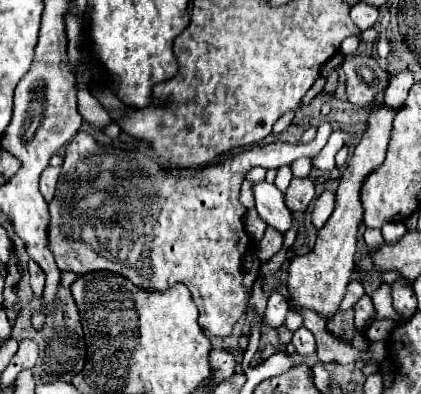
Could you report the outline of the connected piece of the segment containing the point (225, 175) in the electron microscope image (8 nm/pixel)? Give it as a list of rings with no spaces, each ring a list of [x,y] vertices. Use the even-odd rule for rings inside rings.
[[[330,123],[317,128],[314,140],[308,144],[291,145],[275,142],[263,146],[253,145],[231,154],[217,166],[209,166],[195,178],[173,180],[163,172],[163,164],[137,152],[101,146],[93,136],[79,132],[75,140],[67,144],[63,166],[63,182],[59,182],[53,200],[49,202],[49,226],[47,240],[55,256],[59,270],[71,270],[77,276],[93,270],[117,272],[137,286],[151,290],[165,290],[171,282],[183,282],[199,310],[199,326],[215,336],[229,336],[235,322],[247,312],[247,294],[241,284],[241,260],[251,246],[243,228],[245,206],[239,202],[239,186],[249,168],[261,166],[278,169],[291,165],[297,158],[313,159],[325,146],[333,132]]]

